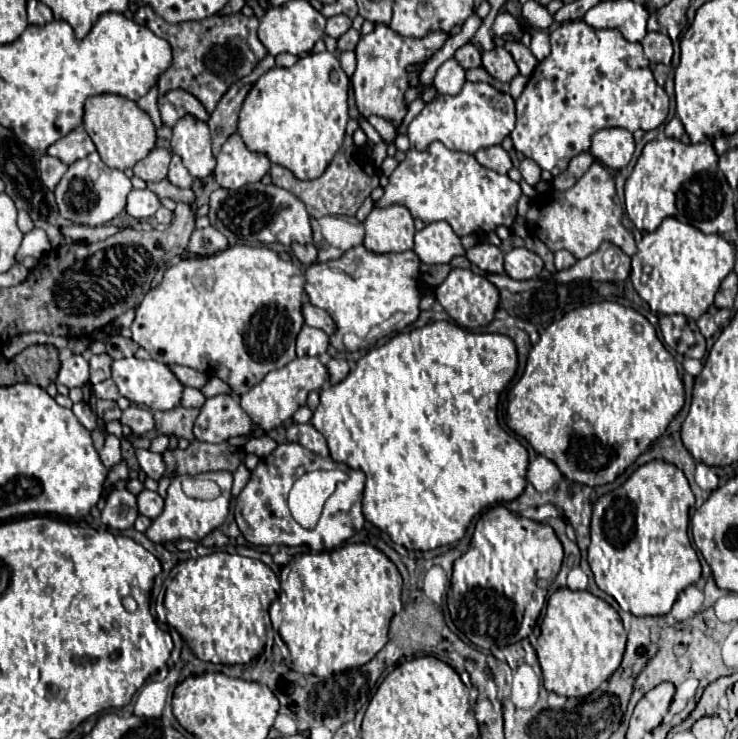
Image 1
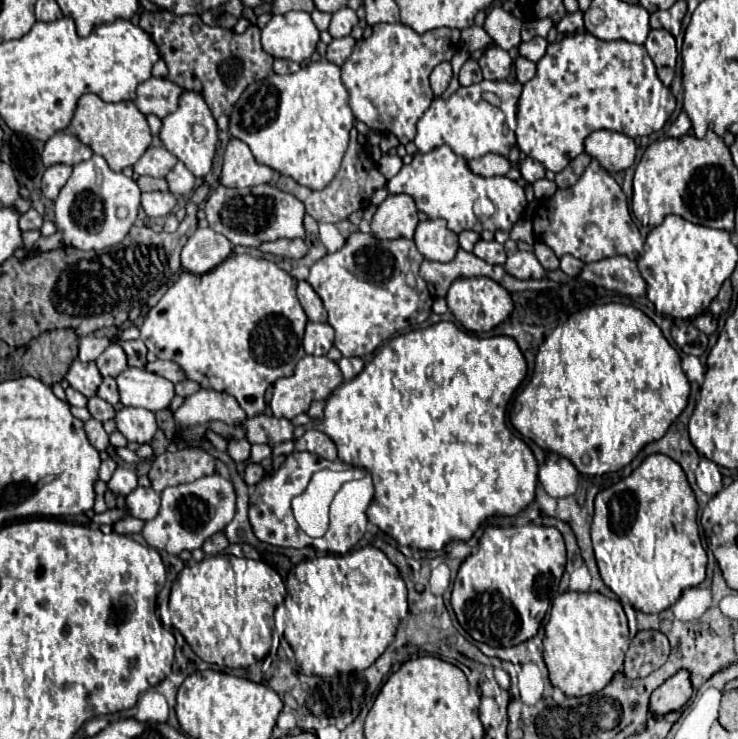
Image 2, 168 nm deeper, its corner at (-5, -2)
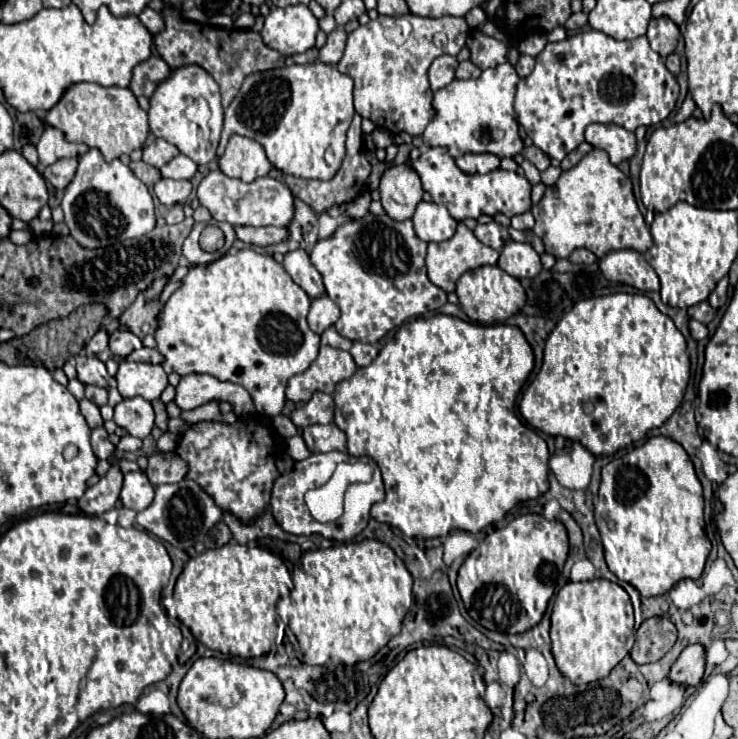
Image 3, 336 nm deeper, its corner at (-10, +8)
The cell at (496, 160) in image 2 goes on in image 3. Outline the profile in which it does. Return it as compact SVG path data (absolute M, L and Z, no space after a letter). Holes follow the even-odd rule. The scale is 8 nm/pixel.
M466 153L456 159L456 165L464 169L464 173L490 173L500 167L500 157L492 153Z

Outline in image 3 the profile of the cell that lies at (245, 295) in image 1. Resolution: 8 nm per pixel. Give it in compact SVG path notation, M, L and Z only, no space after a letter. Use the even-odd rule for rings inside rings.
M240 249L226 253L210 265L196 265L188 269L188 275L180 281L180 287L172 293L158 315L154 339L158 343L158 351L166 359L166 373L206 373L220 377L222 381L238 383L252 395L258 413L276 417L286 401L286 381L298 373L304 373L318 353L320 337L312 333L306 323L308 309L310 297L290 279L280 263L276 263L270 255Z

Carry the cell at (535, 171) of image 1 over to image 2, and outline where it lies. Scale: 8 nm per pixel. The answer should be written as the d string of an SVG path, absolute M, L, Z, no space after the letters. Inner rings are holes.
M529 157L521 163L521 169L519 171L521 171L521 175L523 175L523 179L527 183L535 183L537 179L543 179L545 177L545 167L539 161L529 159Z

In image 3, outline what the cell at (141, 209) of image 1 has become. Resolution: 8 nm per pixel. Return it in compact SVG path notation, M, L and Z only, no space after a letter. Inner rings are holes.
M160 179L154 185L154 193L162 205L176 205L186 203L192 191L190 181L176 181L176 179Z

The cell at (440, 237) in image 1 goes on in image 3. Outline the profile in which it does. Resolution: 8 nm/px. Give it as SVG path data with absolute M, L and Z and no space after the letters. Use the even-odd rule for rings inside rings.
M422 201L416 207L412 223L414 223L416 235L426 243L448 241L448 239L452 239L452 235L456 233L456 227L458 227L458 221L448 213L448 209L444 205L436 205L432 201L430 203Z

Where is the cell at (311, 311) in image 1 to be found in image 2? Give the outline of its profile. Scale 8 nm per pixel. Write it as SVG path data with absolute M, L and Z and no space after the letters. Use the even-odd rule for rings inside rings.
M297 281L297 299L311 321L327 321L327 311L323 307L323 301L307 281Z

